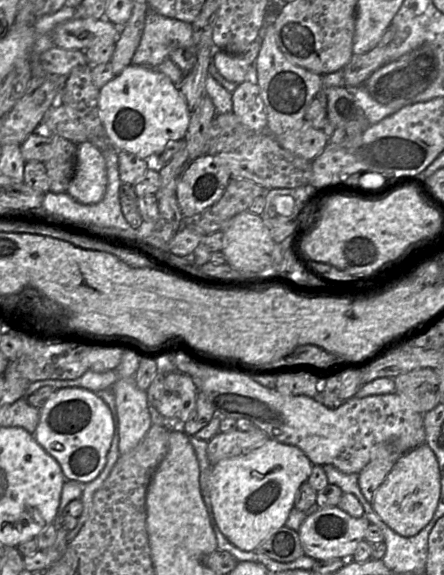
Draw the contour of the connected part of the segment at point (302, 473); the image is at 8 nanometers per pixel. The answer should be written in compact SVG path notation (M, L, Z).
M271 438L246 454L214 464L209 495L222 534L240 550L254 551L272 532L285 526L296 493L308 480L313 466L300 448Z

